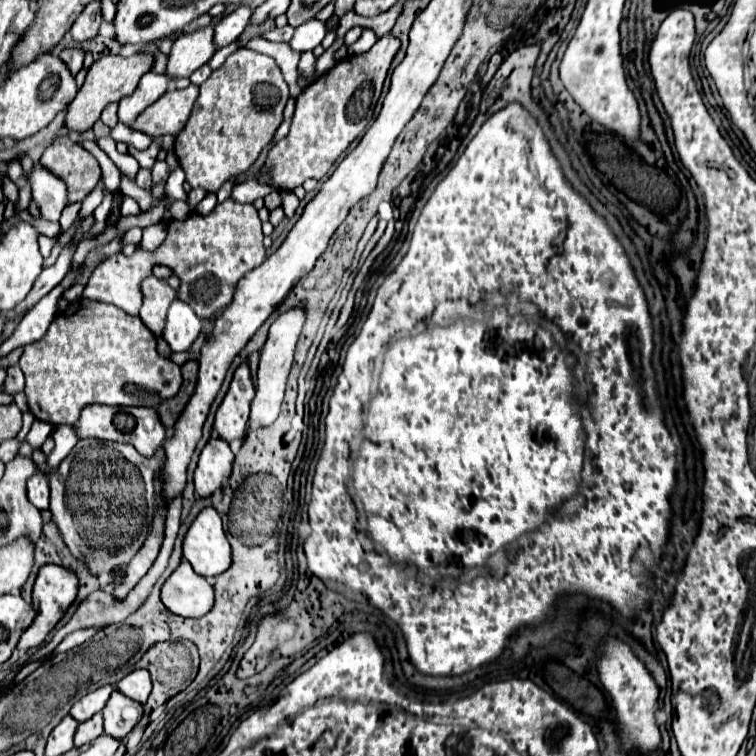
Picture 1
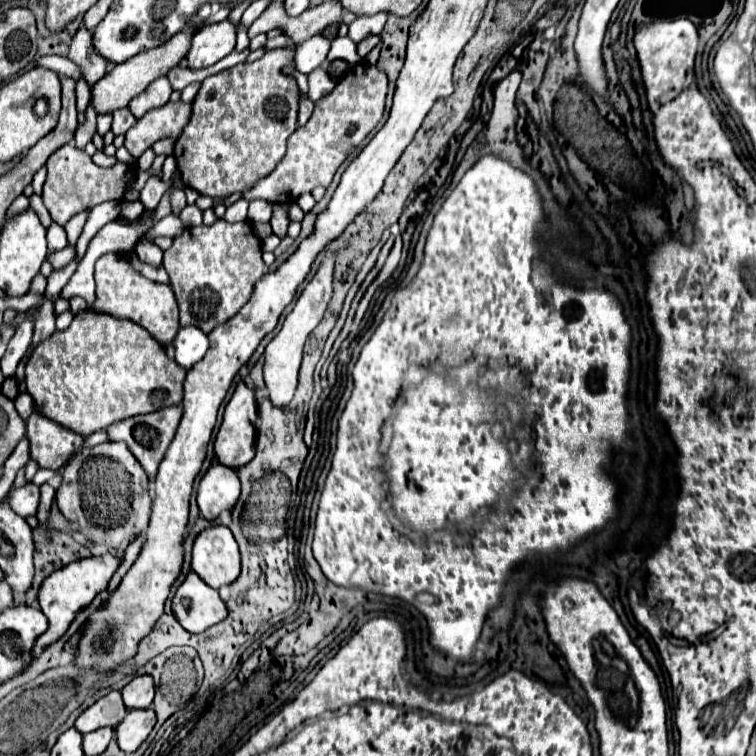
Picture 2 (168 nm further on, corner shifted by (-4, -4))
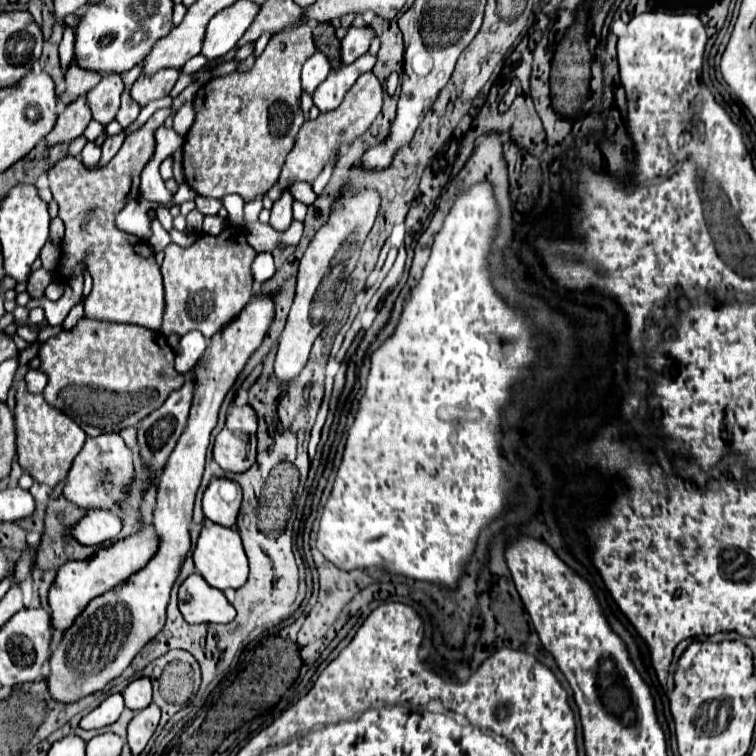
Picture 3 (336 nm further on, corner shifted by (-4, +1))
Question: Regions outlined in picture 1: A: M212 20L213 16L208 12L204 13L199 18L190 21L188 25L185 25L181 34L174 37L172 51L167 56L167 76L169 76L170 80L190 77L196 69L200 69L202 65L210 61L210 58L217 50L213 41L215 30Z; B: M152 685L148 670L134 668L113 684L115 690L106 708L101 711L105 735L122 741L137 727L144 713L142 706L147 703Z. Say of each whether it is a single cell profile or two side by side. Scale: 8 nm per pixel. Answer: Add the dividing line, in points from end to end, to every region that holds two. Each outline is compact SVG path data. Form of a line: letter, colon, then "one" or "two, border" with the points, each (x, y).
A: two, border (212, 24), (201, 26), (191, 32), (181, 33)
B: two, border (114, 690), (128, 697), (142, 704)

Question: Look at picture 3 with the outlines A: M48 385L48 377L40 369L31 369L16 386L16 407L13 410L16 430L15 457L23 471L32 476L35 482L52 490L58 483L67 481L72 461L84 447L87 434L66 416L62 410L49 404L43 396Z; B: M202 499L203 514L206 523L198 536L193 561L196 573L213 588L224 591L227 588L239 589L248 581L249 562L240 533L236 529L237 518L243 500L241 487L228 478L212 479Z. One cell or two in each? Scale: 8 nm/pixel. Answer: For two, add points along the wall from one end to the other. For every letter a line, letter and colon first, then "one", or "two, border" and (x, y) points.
A: two, border (25, 378), (26, 387), (30, 391), (42, 393)
B: two, border (206, 522), (221, 525), (235, 528)

